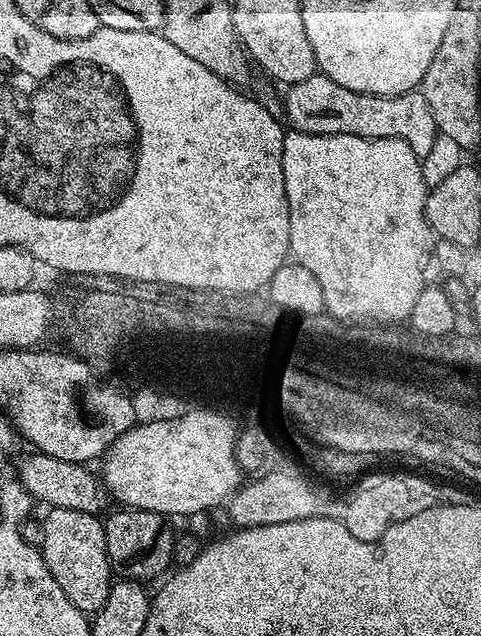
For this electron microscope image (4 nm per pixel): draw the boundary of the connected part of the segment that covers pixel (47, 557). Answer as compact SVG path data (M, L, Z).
M51 508L46 518L41 518L43 531L42 558L52 571L52 579L60 583L60 591L72 599L80 612L94 615L105 603L112 586L112 570L108 551L104 547L104 521L93 513L70 509Z

